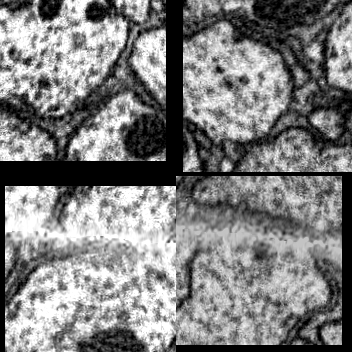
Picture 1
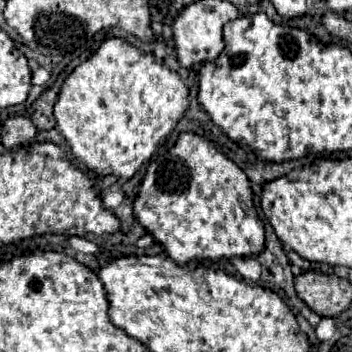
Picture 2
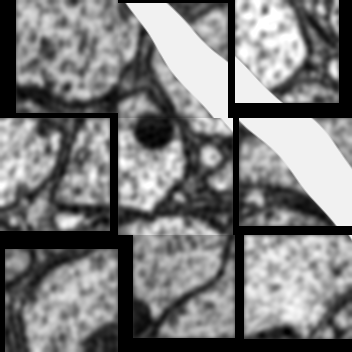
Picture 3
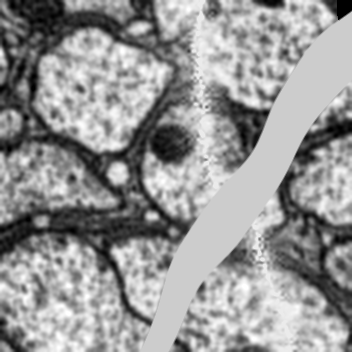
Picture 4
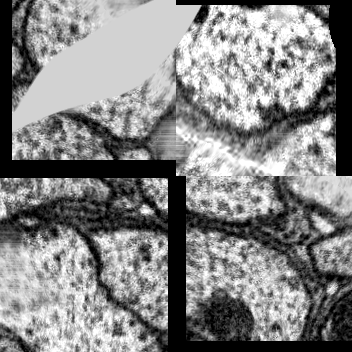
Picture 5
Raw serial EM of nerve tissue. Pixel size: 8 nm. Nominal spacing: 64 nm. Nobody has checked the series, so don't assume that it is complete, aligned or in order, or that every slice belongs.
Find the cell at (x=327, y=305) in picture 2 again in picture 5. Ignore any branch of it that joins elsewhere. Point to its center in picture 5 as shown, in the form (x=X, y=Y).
(x=343, y=253)

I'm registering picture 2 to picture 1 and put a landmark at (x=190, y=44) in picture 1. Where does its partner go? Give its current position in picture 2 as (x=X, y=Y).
(x=147, y=66)

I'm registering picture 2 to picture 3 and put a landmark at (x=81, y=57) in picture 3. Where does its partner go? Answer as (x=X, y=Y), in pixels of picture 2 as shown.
(x=275, y=114)

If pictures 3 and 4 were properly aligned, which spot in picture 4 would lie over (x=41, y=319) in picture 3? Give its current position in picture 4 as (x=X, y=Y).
(x=330, y=335)

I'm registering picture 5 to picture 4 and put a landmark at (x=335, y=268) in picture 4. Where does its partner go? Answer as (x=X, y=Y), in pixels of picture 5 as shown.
(x=323, y=256)

